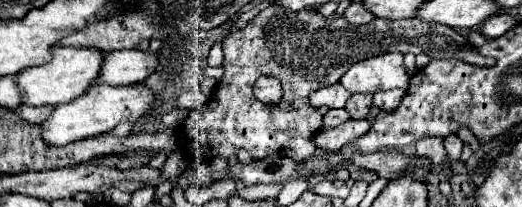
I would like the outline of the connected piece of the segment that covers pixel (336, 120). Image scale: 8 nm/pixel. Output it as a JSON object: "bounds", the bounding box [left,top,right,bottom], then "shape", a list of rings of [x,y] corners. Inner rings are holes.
{"bounds":[323,109,349,129],"shape":[[[329,109],[325,115],[323,115],[323,129],[331,129],[331,127],[337,127],[341,125],[343,121],[349,119],[349,113],[345,109]]]}

